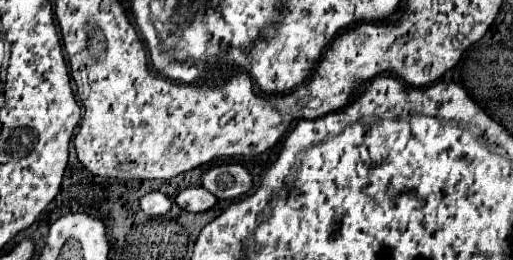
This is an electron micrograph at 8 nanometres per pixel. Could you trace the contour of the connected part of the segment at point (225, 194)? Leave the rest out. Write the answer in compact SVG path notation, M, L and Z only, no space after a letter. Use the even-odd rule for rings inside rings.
M239 163L215 165L201 177L201 185L219 199L235 199L251 191L253 177Z

